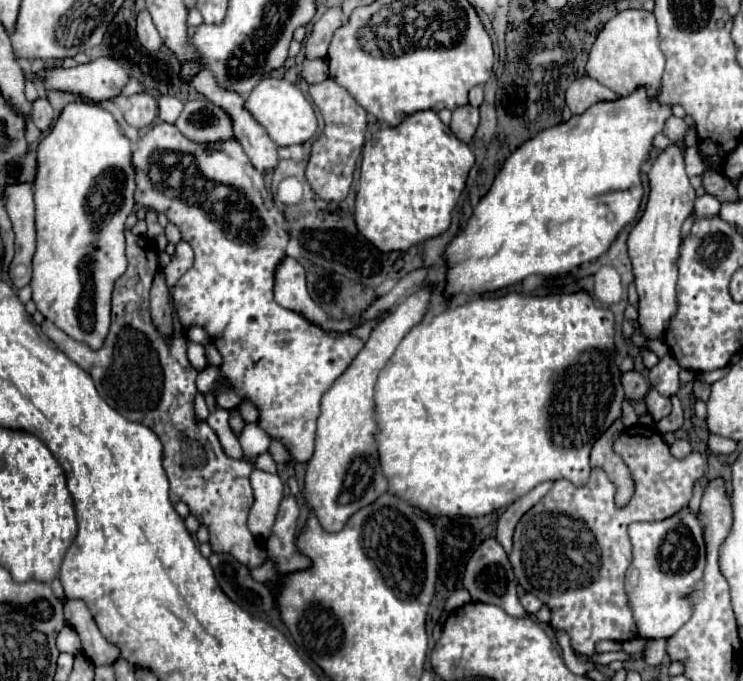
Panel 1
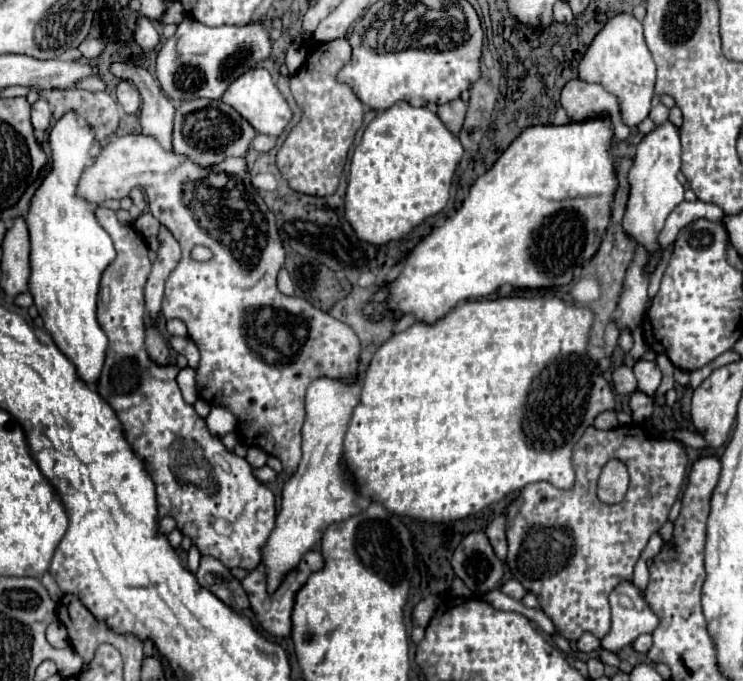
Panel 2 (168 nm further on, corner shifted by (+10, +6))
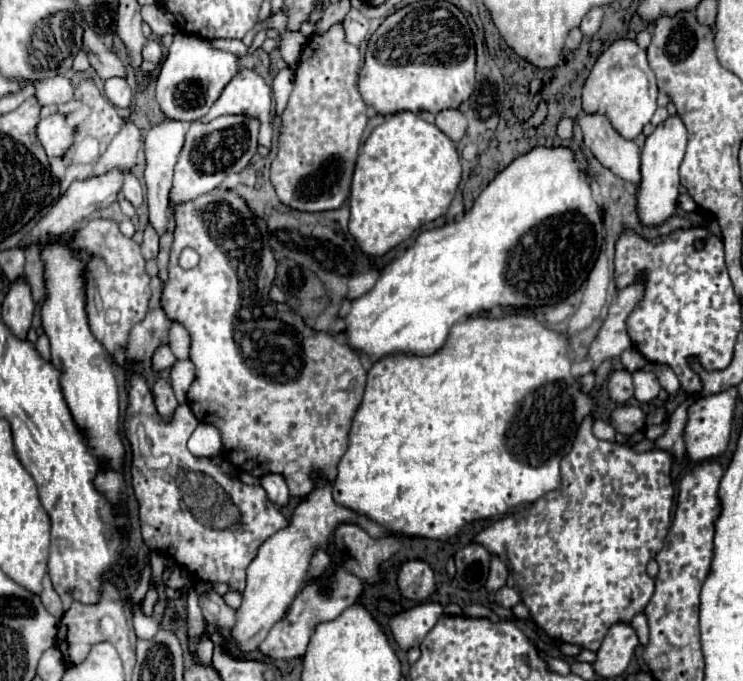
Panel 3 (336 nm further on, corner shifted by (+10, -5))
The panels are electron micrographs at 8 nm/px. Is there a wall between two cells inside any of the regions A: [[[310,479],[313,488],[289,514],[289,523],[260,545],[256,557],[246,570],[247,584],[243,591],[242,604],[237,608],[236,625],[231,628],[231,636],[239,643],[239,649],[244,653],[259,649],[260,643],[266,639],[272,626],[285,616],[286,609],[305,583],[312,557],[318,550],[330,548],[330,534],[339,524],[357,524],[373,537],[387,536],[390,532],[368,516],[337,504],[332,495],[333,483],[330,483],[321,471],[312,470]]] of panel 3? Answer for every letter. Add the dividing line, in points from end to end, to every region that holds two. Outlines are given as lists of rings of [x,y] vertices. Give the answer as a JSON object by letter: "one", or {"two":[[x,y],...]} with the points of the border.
{"A":"one"}

